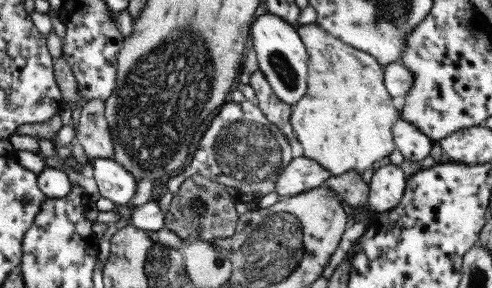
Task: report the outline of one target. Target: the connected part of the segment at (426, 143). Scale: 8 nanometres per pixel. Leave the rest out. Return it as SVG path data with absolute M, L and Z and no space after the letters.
M402 115L395 121L392 129L393 141L397 151L407 161L421 161L431 153L434 142L425 133L419 131L413 123L407 123Z

